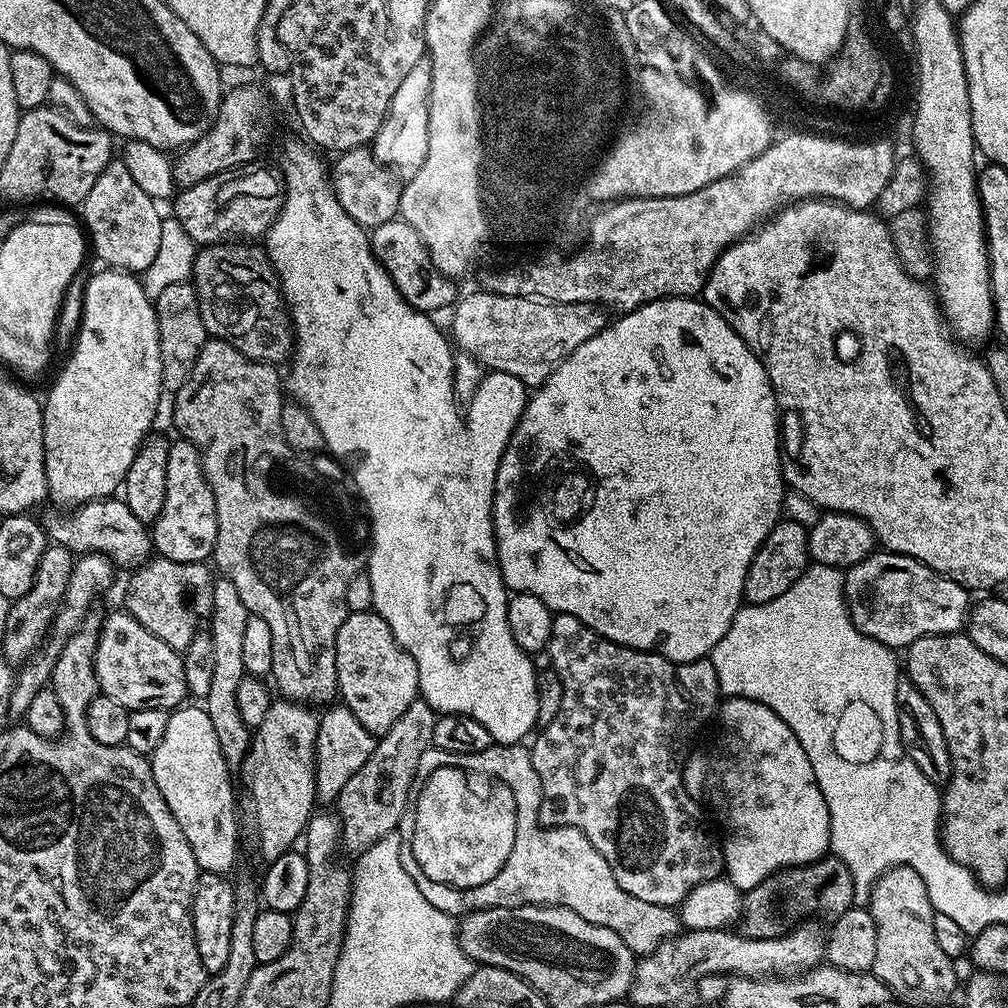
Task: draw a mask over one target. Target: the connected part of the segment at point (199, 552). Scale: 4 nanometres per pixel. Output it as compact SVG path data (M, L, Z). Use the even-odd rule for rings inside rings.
M176 438L168 445L166 506L162 506L162 514L150 531L153 549L165 560L202 564L215 553L218 518L214 494L204 473L200 451L189 440Z

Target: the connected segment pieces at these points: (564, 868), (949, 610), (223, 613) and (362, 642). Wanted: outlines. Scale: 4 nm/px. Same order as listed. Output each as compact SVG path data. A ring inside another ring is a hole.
M493 743L491 748L478 754L450 754L450 750L430 746L418 761L417 781L427 780L439 767L467 769L469 773L480 773L508 786L516 794L517 834L513 850L496 877L473 888L455 888L431 881L419 866L413 849L415 814L412 810L404 812L396 829L402 842L402 866L406 874L414 878L418 890L422 890L422 898L426 898L430 906L438 906L438 910L450 917L463 918L483 908L554 904L574 910L574 914L586 918L586 922L614 930L614 934L618 934L634 954L650 954L665 940L681 934L680 917L673 909L654 906L654 902L642 902L642 898L634 898L634 894L626 894L622 890L618 878L614 878L614 870L610 870L610 862L594 850L586 834L576 828L546 828L541 824L542 782L538 778L538 770L534 770L531 751L523 743Z
M876 550L853 568L847 569L844 595L848 602L848 613L852 615L857 630L893 650L907 649L909 644L923 636L950 636L959 633L967 625L970 615L969 589L900 552Z
M223 578L217 579L212 585L214 602L210 617L210 635L214 642L214 675L210 682L210 694L206 698L206 707L210 714L210 722L214 722L214 730L218 734L218 746L222 746L222 754L228 759L229 765L243 761L250 747L250 728L245 724L238 710L236 695L238 682L245 676L242 662L242 637L246 631L246 622L250 615L246 602L242 602L234 582Z
M375 610L349 612L342 622L336 639L336 687L343 707L350 709L354 718L358 718L358 722L362 722L362 726L366 726L366 730L377 738L390 730L390 726L394 726L398 718L402 718L402 713L406 706L410 706L410 702L418 699L418 666L414 658L410 658L408 651L396 641L390 626L386 626L384 619Z

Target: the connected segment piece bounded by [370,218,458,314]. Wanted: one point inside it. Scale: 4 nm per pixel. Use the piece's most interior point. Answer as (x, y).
(400, 250)

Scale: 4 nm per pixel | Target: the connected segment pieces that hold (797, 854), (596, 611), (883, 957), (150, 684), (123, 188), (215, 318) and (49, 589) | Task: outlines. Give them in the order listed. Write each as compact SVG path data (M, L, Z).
M734 696L719 705L719 720L728 731L724 736L728 752L715 756L712 752L693 751L684 761L684 789L693 798L705 796L714 807L720 808L720 816L728 827L728 837L722 840L724 872L735 888L746 893L783 868L813 864L825 855L830 848L830 814L814 778L814 766L810 766L806 750L802 750L802 742L798 742L794 730L770 706Z
M673 296L667 300L655 300L649 304L643 304L641 308L635 308L632 312L625 312L615 317L617 320L609 323L590 342L582 342L574 354L570 354L550 374L550 378L542 385L539 385L529 395L528 405L524 407L522 418L502 454L502 462L498 466L496 475L496 493L492 499L492 527L496 530L496 558L500 561L500 573L505 585L513 593L525 592L534 594L546 602L546 606L552 609L553 613L565 612L574 618L578 618L590 630L598 635L606 637L610 642L621 644L627 648L637 648L643 652L657 652L659 656L674 661L675 664L693 664L695 660L703 660L711 657L714 646L718 646L719 640L730 630L730 622L734 622L734 614L745 603L744 587L750 566L758 554L758 550L774 526L780 523L784 516L784 498L786 495L786 481L784 479L784 466L782 463L782 409L776 401L776 391L772 389L772 383L768 372L764 369L764 362L757 356L748 343L732 329L726 321L717 314L710 305L704 303L700 298L685 298Z
M889 868L870 889L870 911L878 930L878 954L874 956L872 972L908 1004L940 1004L956 988L956 968L953 957L947 956L934 938L934 913L926 882L912 868Z
M119 610L103 617L96 647L96 677L100 692L126 706L129 712L143 708L175 710L189 695L184 658L177 649L166 646L162 638L150 634L128 611Z
M113 158L106 170L98 174L98 182L90 186L90 194L86 194L82 205L83 227L91 251L93 248L97 258L104 263L101 265L112 270L143 274L158 254L158 242L162 242L162 213L156 208L159 208L157 201L134 182L123 159Z
M221 242L201 247L192 267L191 283L200 297L202 322L209 337L230 342L246 358L276 366L294 351L292 316L268 253L256 244Z
M49 543L48 549L42 554L42 562L38 562L34 586L30 586L22 598L11 601L6 618L6 638L2 646L6 650L6 658L13 666L27 664L39 652L40 645L48 639L48 633L52 631L52 620L64 601L75 565L74 553L66 550L66 546Z

